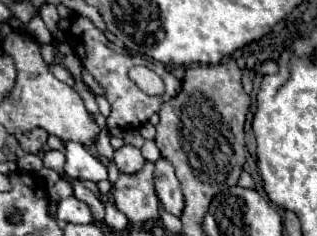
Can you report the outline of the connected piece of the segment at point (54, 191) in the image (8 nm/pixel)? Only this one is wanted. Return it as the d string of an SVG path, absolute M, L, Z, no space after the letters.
M61 178L55 186L51 186L49 188L49 198L51 198L51 202L59 202L59 200L65 200L65 198L69 198L73 194L73 190L71 190L71 186Z

